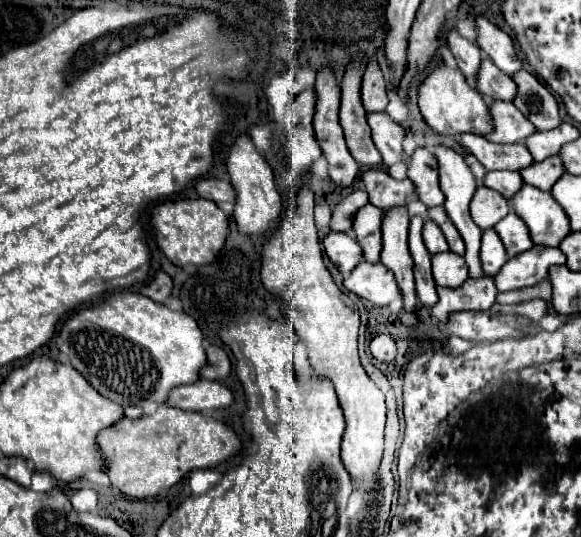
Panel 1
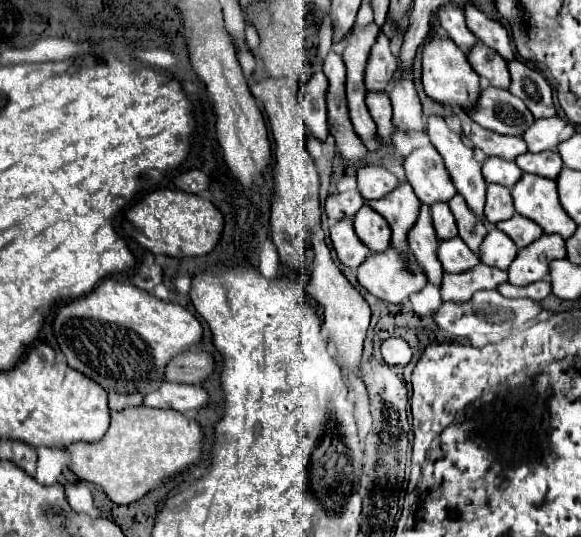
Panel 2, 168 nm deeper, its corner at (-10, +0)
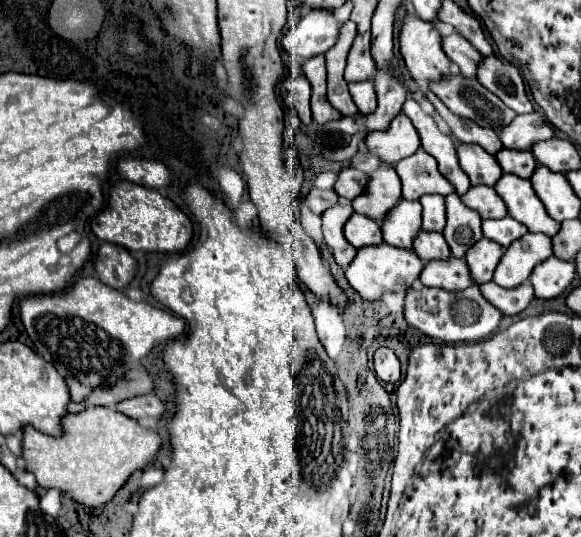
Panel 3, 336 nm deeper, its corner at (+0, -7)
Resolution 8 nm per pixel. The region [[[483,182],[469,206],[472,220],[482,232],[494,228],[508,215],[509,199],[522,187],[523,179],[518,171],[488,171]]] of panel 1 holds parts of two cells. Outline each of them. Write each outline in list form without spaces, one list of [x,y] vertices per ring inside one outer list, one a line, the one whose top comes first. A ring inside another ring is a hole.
[[[488,171],[484,177],[484,186],[495,189],[509,200],[523,185],[523,179],[518,171]]]
[[[477,186],[477,191],[469,206],[472,220],[482,232],[494,228],[498,222],[511,211],[509,200],[495,189]]]

